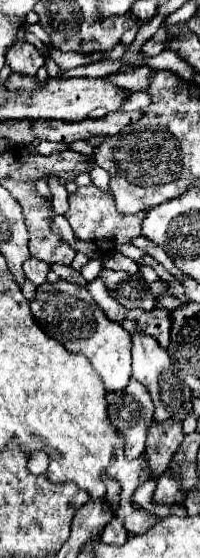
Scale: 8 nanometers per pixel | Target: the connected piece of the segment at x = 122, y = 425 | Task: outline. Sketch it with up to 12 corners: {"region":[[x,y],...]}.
{"region":[[131,378],[107,394],[113,426],[125,438],[125,456],[145,452],[153,402]]}

